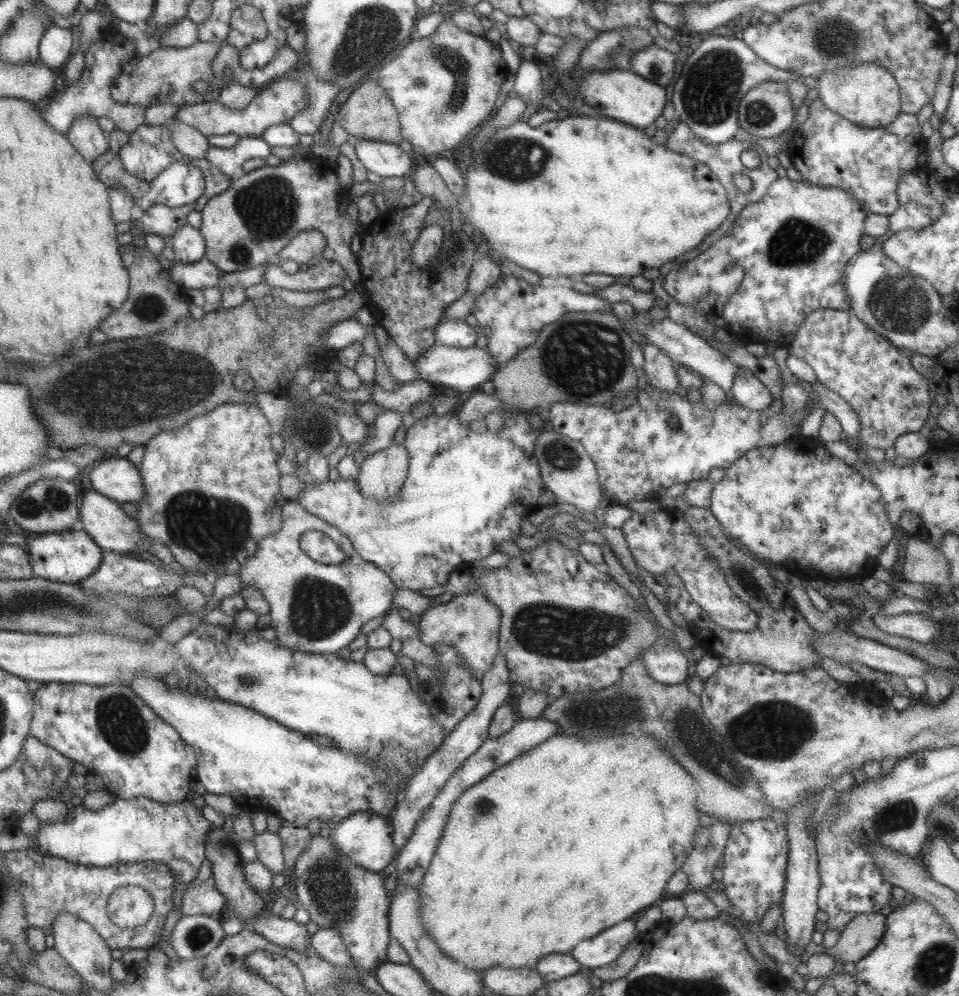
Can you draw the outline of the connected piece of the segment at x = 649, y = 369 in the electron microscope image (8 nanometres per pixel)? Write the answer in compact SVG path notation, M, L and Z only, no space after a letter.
M647 344L643 356L645 358L643 369L649 384L666 392L680 391L676 370L672 367L669 356L662 352L660 347Z

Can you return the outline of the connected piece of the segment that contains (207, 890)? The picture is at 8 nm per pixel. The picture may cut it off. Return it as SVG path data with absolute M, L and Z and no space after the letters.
M208 879L200 883L190 883L183 894L182 915L217 916L226 906L225 896Z

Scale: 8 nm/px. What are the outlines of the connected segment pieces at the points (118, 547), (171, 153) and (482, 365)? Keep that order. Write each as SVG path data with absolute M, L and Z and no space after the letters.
M90 490L81 498L82 508L80 508L80 520L83 524L83 530L88 533L88 536L105 552L112 551L116 553L126 552L149 552L154 554L163 564L169 566L171 570L176 570L178 564L174 555L168 550L167 545L160 544L149 540L146 534L143 534L139 529L136 519L126 515L122 510L122 503L106 498L103 494Z
M169 123L139 126L129 133L128 142L118 155L123 167L144 182L155 182L157 176L175 162L189 161L177 150Z
M435 341L435 345L426 349L414 361L414 370L420 374L420 379L431 382L434 385L442 385L447 391L452 391L460 396L468 396L478 386L493 379L496 373L494 355L489 350L484 350L476 345L468 348L450 347Z

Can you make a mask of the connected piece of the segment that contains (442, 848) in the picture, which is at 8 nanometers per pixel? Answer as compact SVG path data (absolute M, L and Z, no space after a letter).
M556 734L546 742L532 748L527 754L518 755L514 760L503 764L487 778L466 789L454 802L449 812L443 836L436 848L436 854L429 864L422 884L418 886L421 902L421 923L447 957L466 964L480 974L484 969L496 966L504 968L535 968L537 960L550 952L570 952L580 940L594 938L603 930L628 920L634 912L646 910L658 902L672 875L682 868L694 847L700 825L696 808L694 780L650 734L624 734L608 738L582 740L578 736Z

